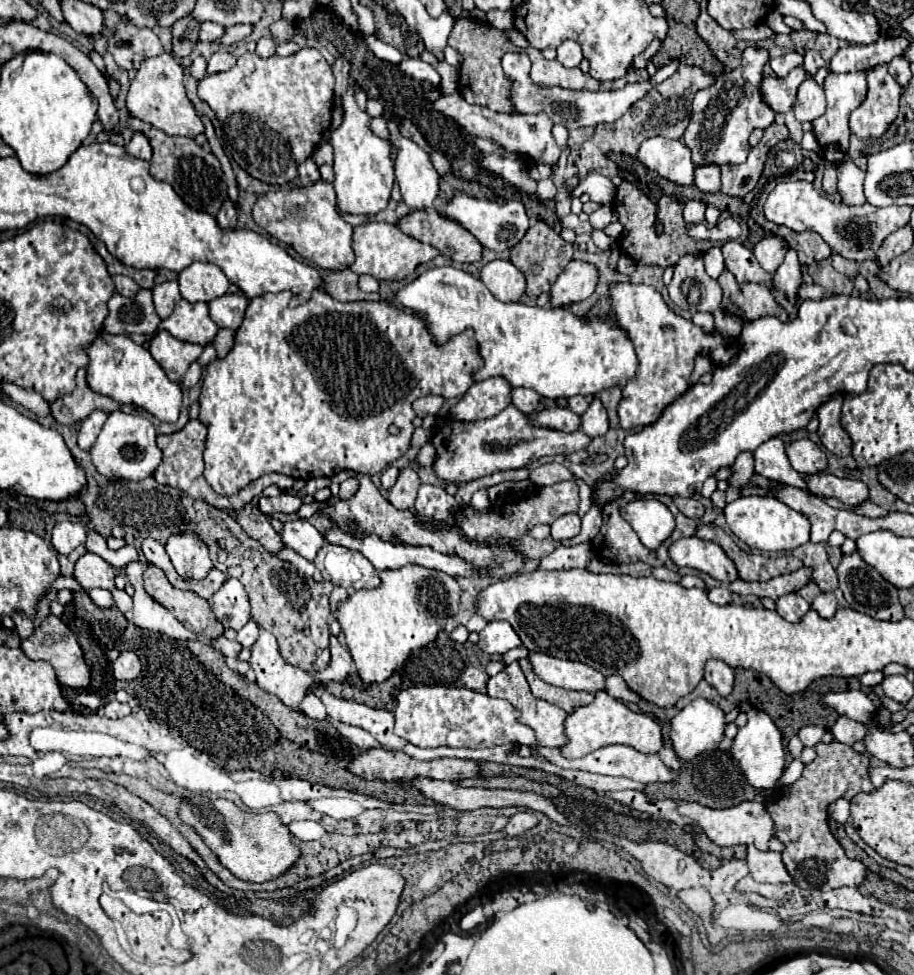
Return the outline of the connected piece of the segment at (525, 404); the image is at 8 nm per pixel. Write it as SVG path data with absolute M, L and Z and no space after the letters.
M517 387L513 389L513 405L519 409L519 411L525 411L525 413L533 413L539 405L539 399L541 395L533 389L527 389L527 387Z

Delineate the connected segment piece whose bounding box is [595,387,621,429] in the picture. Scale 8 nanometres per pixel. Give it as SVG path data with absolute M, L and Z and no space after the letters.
M611 387L609 391L601 391L599 395L595 395L603 401L607 415L609 415L609 425L613 429L619 429L619 419L617 419L617 403L621 399L621 387Z

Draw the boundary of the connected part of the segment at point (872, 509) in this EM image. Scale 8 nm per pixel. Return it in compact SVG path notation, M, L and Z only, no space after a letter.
M865 501L865 503L861 503L857 509L851 509L851 511L861 513L861 515L867 515L867 517L881 517L881 515L887 515L887 511L883 511L881 507L877 507L877 505L871 503L871 501Z

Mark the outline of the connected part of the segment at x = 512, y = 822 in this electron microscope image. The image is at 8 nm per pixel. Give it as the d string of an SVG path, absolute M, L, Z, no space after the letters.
M521 811L521 813L517 813L517 815L513 815L513 817L509 819L505 831L507 831L507 835L511 835L511 837L519 837L519 835L523 835L525 831L533 829L535 825L537 825L535 813L533 813L533 811Z

